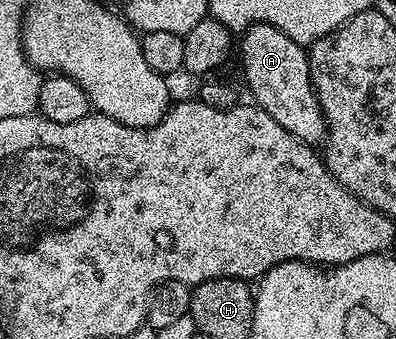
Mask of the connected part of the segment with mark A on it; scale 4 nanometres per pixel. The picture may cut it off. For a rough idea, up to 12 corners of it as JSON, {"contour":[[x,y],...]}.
{"contour":[[268,24],[237,52],[254,103],[303,144],[325,136],[308,49]]}

